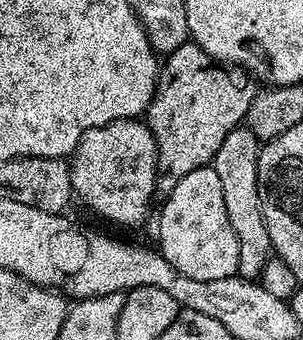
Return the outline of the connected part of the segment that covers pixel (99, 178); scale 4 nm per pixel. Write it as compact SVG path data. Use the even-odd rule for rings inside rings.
M123 118L108 122L104 126L95 126L81 135L77 140L76 148L70 155L70 169L72 172L72 193L77 199L81 198L96 214L101 214L108 222L117 222L120 226L140 226L148 218L148 209L152 206L152 193L156 190L156 170L158 174L158 163L156 160L156 141L148 126L135 118Z

